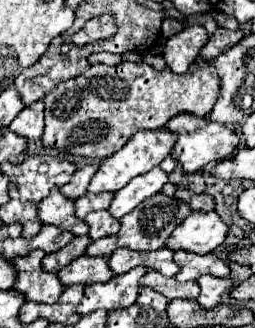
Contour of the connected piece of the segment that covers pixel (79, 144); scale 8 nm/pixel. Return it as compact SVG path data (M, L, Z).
M198 58L192 68L186 74L174 74L168 68L164 72L156 72L146 62L134 64L134 62L122 62L118 66L104 66L96 64L90 66L84 74L70 78L66 82L60 82L52 92L44 98L44 134L42 134L42 146L44 148L56 148L58 152L70 154L70 156L82 156L82 158L108 158L114 152L118 152L138 130L158 130L164 128L164 124L178 116L178 114L192 114L192 116L208 116L212 110L212 104L216 102L216 96L220 92L220 80L216 76L216 68L212 62L204 62Z

